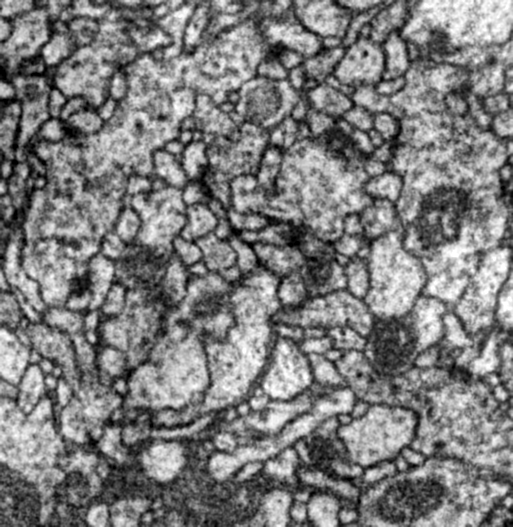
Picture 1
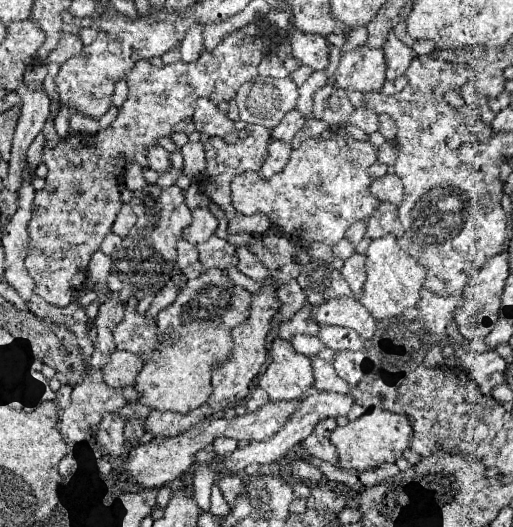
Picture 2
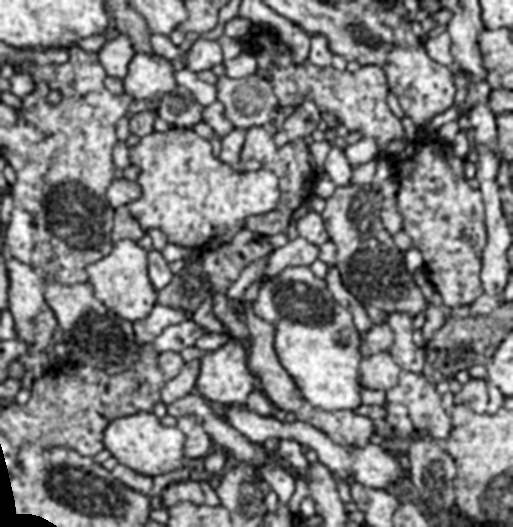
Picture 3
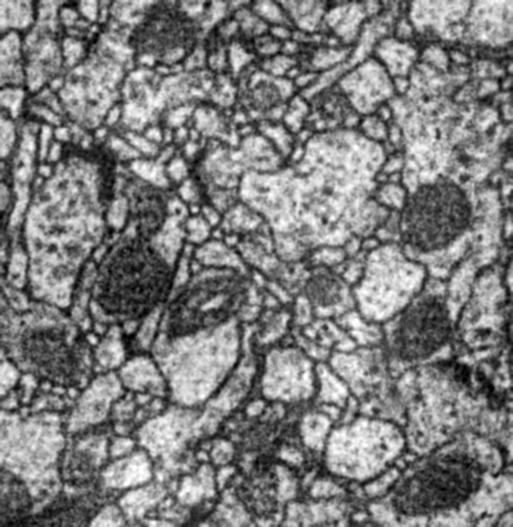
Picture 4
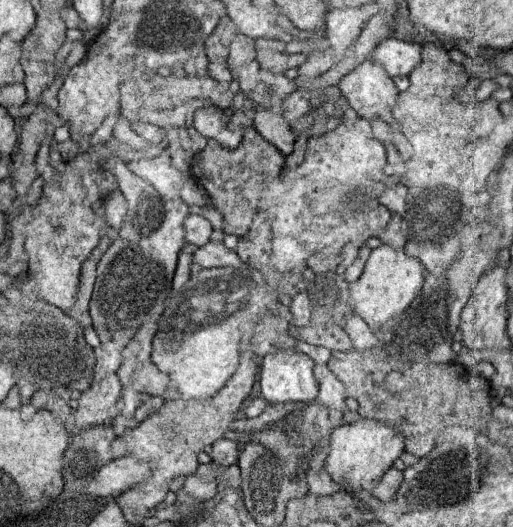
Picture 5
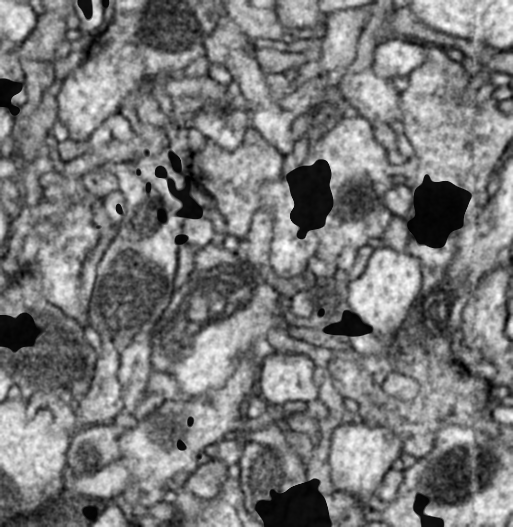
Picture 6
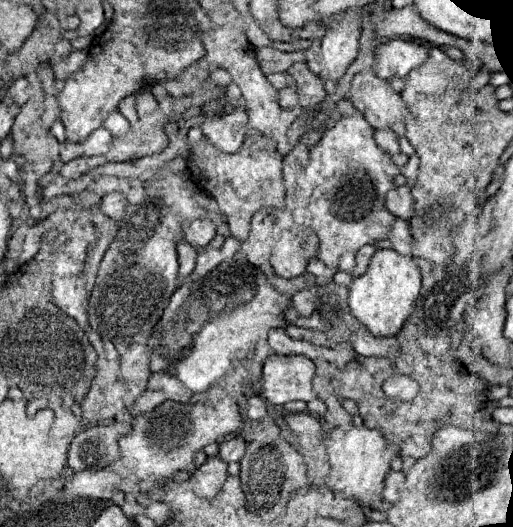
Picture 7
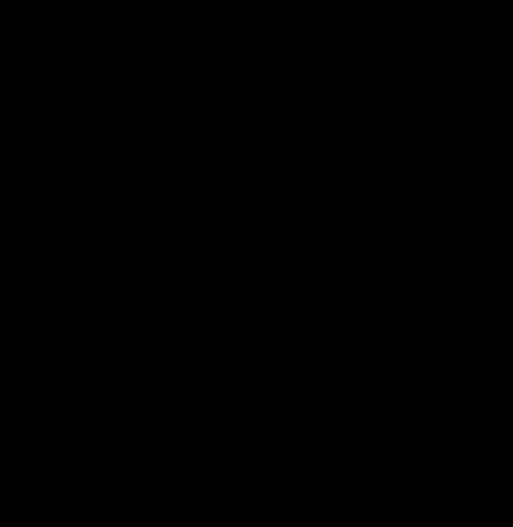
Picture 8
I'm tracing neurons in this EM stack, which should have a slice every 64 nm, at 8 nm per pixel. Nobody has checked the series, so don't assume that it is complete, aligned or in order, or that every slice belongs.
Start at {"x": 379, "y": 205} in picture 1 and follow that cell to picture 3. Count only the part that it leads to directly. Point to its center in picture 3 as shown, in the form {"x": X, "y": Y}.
{"x": 125, "y": 226}

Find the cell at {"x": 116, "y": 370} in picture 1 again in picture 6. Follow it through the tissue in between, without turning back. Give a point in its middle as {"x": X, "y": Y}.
{"x": 162, "y": 384}

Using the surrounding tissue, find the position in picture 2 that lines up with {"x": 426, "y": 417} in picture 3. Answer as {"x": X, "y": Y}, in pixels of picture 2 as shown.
{"x": 86, "y": 417}

